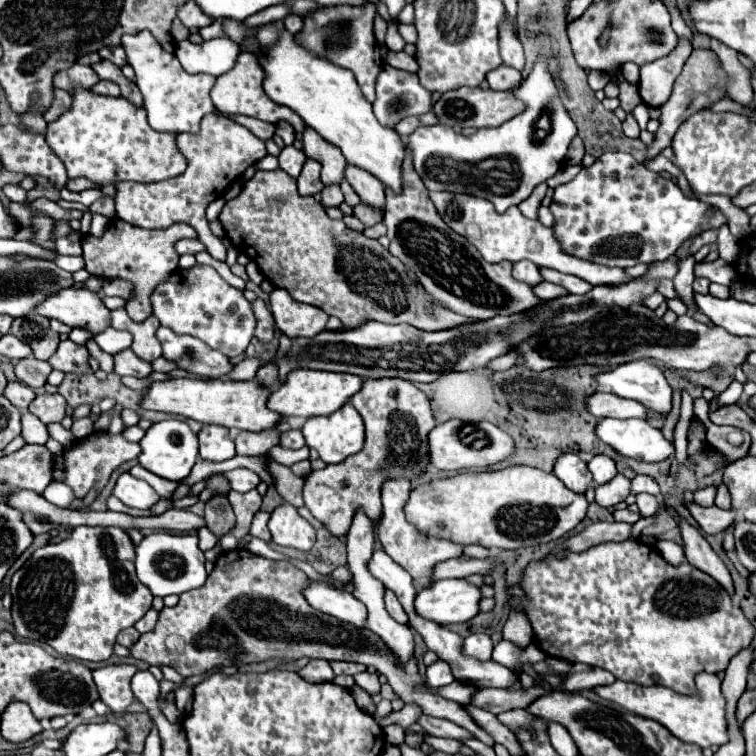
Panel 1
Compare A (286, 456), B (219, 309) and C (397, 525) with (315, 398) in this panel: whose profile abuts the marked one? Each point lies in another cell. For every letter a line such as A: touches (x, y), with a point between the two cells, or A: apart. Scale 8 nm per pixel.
A: apart
B: apart
C: apart

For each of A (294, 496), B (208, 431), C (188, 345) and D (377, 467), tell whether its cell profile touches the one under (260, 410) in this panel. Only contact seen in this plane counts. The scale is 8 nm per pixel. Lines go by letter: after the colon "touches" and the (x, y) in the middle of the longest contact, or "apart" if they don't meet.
A: apart
B: touches (220, 425)
C: touches (217, 378)
D: apart

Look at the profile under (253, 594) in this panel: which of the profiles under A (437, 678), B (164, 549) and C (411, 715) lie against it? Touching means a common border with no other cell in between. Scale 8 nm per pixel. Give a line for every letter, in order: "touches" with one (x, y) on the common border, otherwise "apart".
A: touches (428, 685)
B: touches (194, 588)
C: touches (416, 705)

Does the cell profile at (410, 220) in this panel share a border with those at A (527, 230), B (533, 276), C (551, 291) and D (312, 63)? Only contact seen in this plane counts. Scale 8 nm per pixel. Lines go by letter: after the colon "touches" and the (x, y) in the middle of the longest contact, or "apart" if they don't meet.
A: touches (463, 235)
B: touches (519, 280)
C: touches (537, 295)
D: touches (401, 174)

